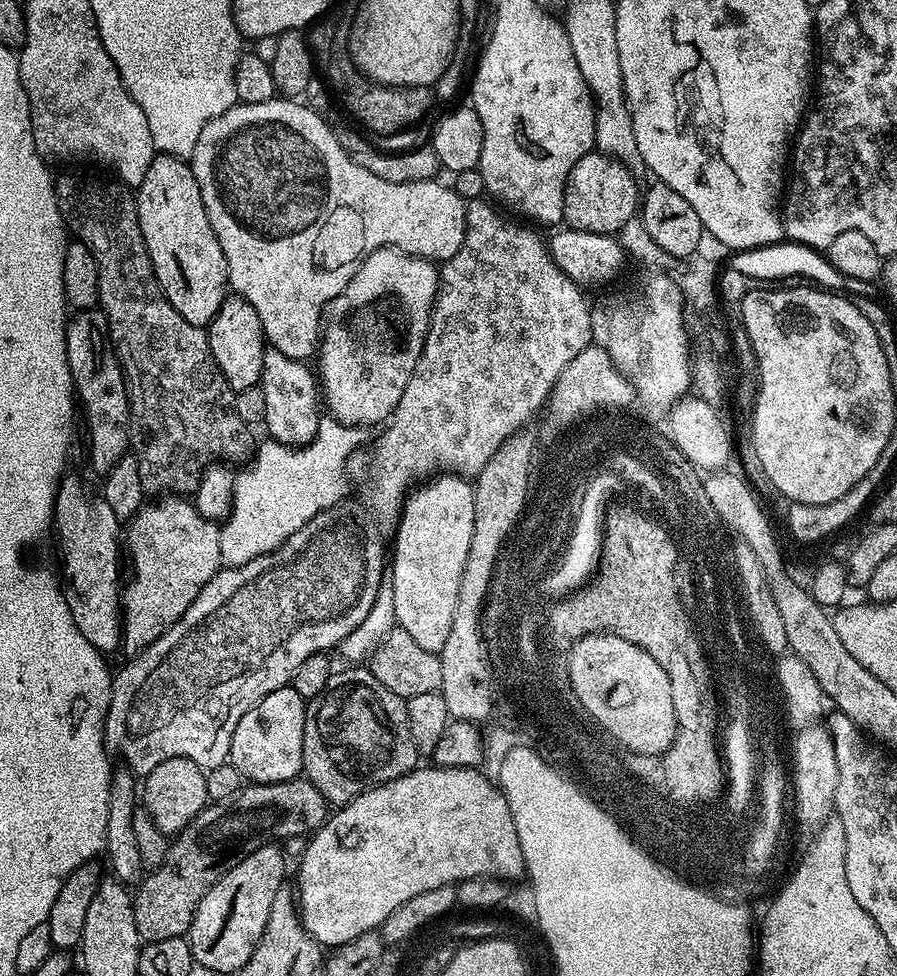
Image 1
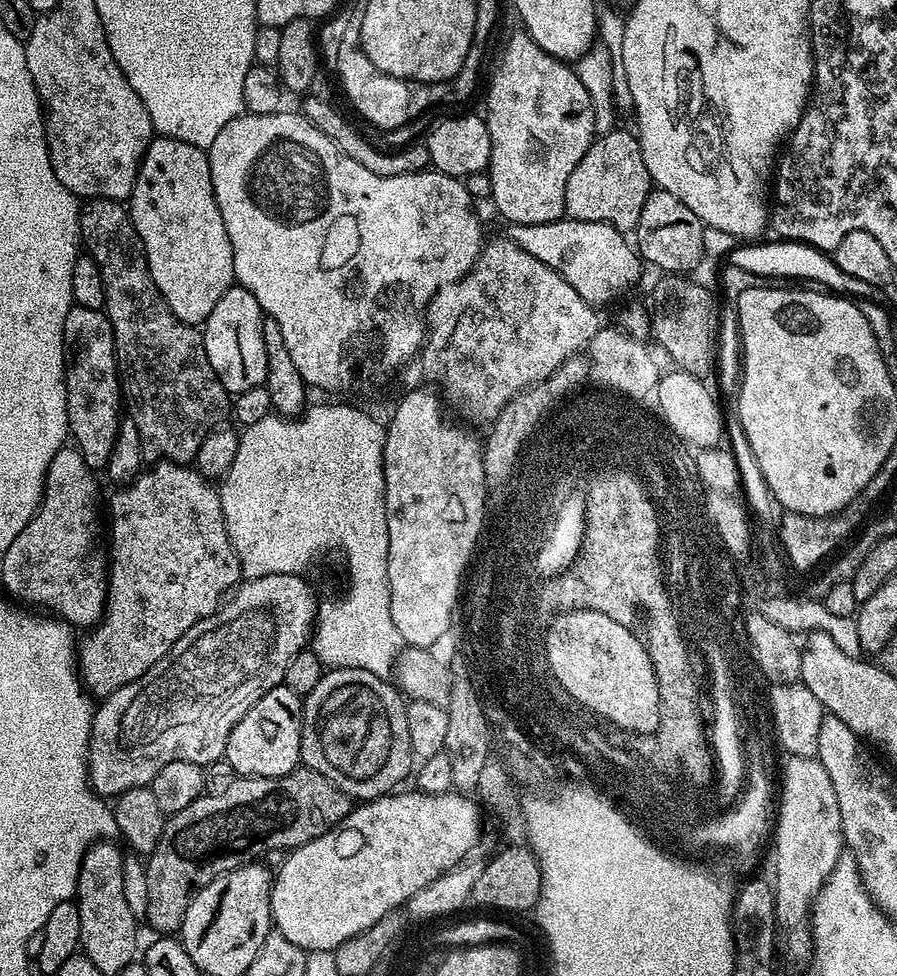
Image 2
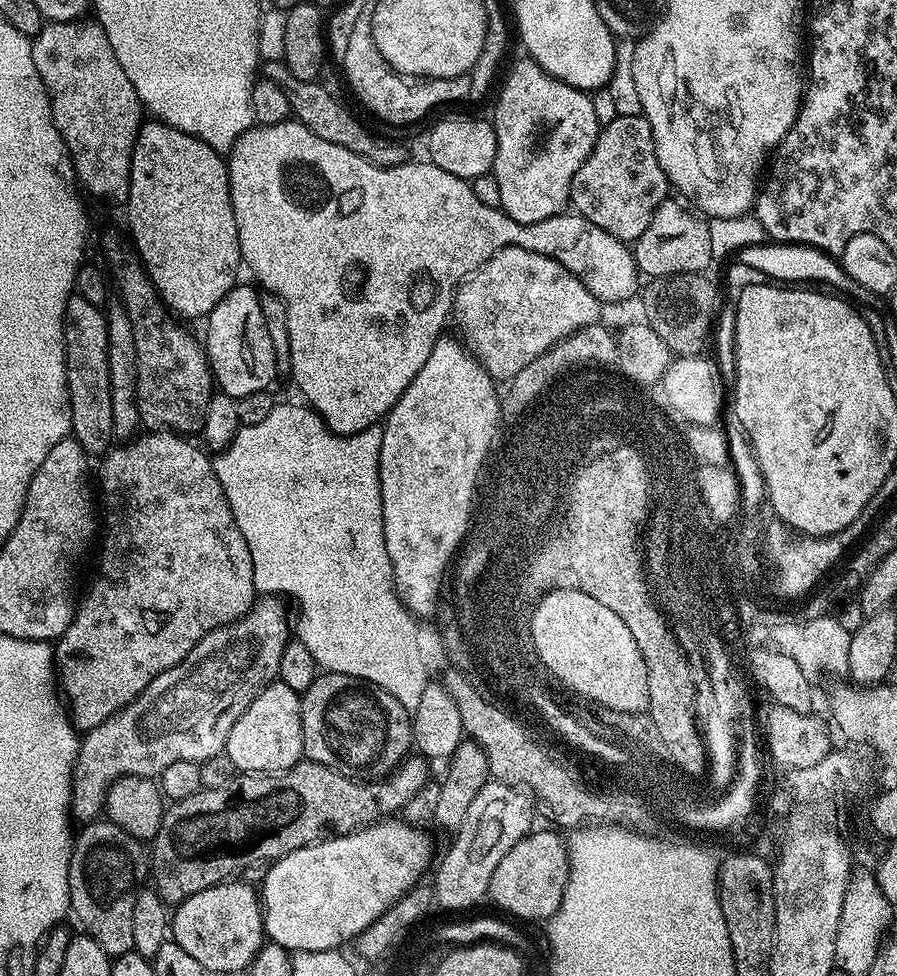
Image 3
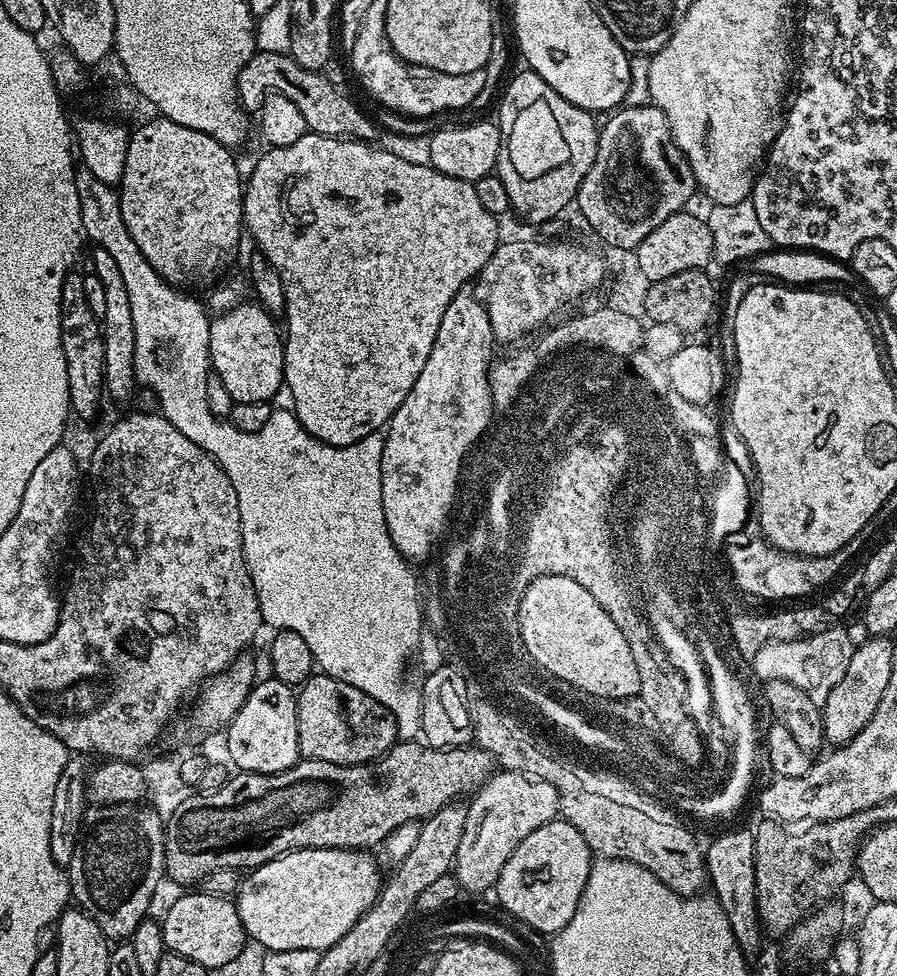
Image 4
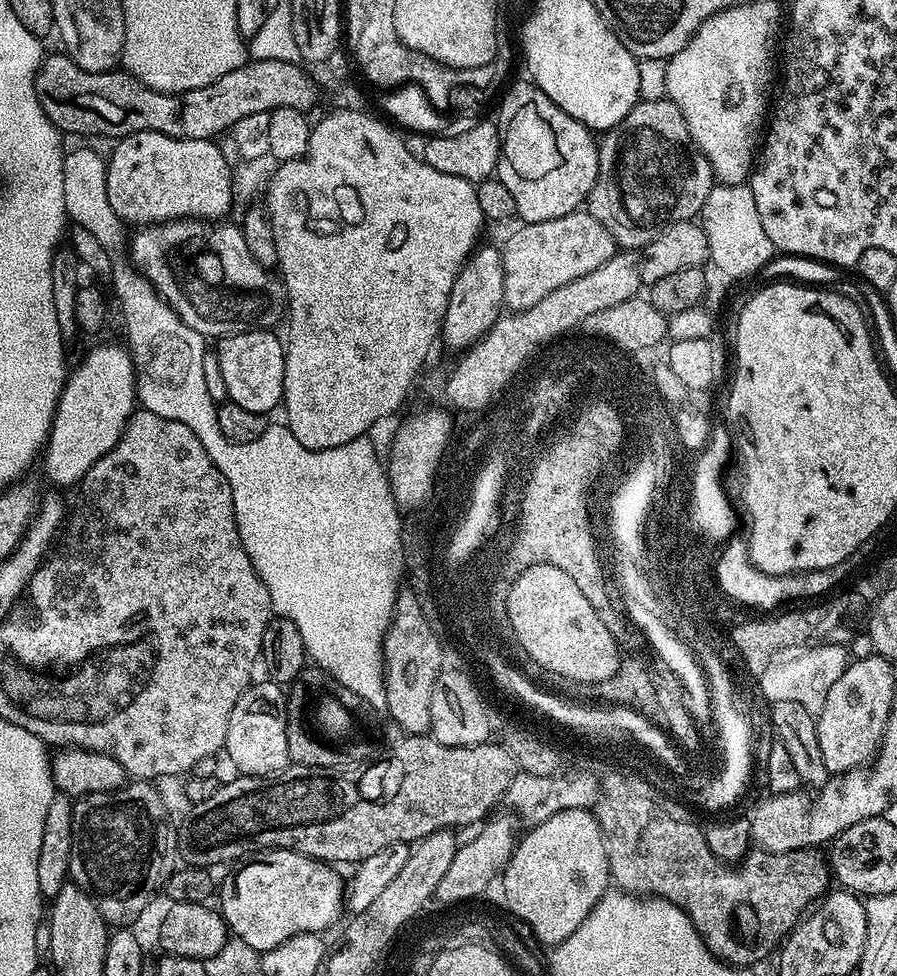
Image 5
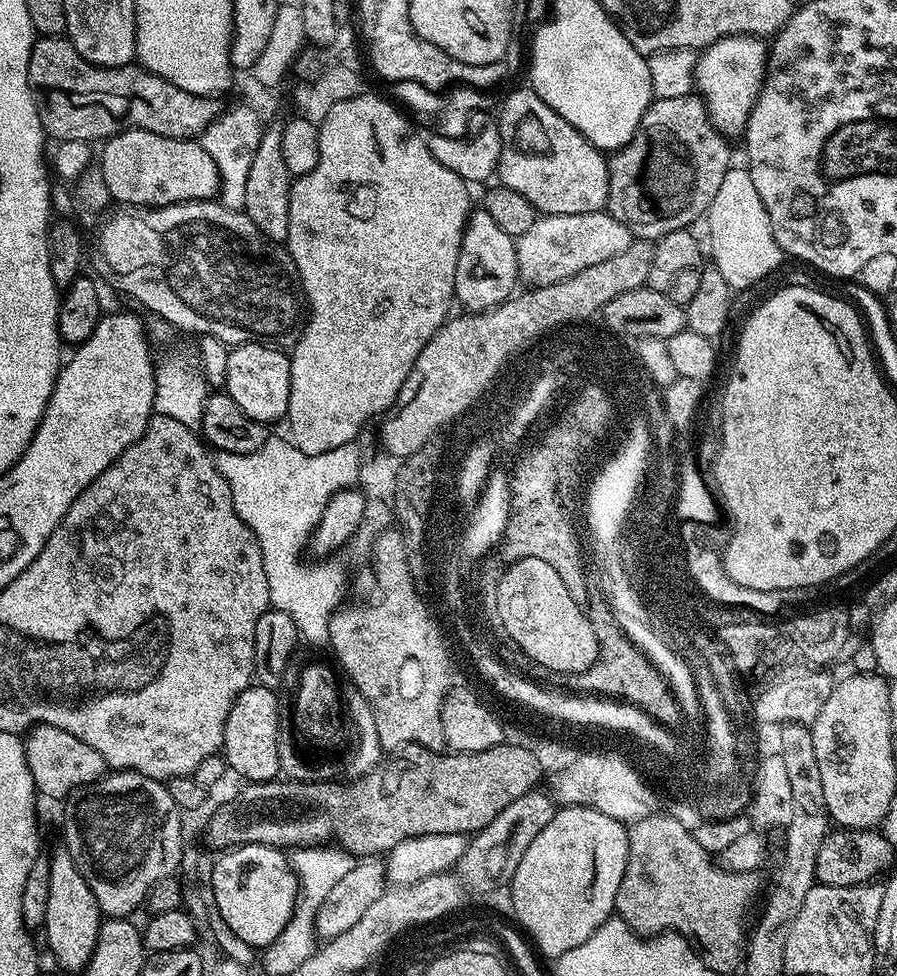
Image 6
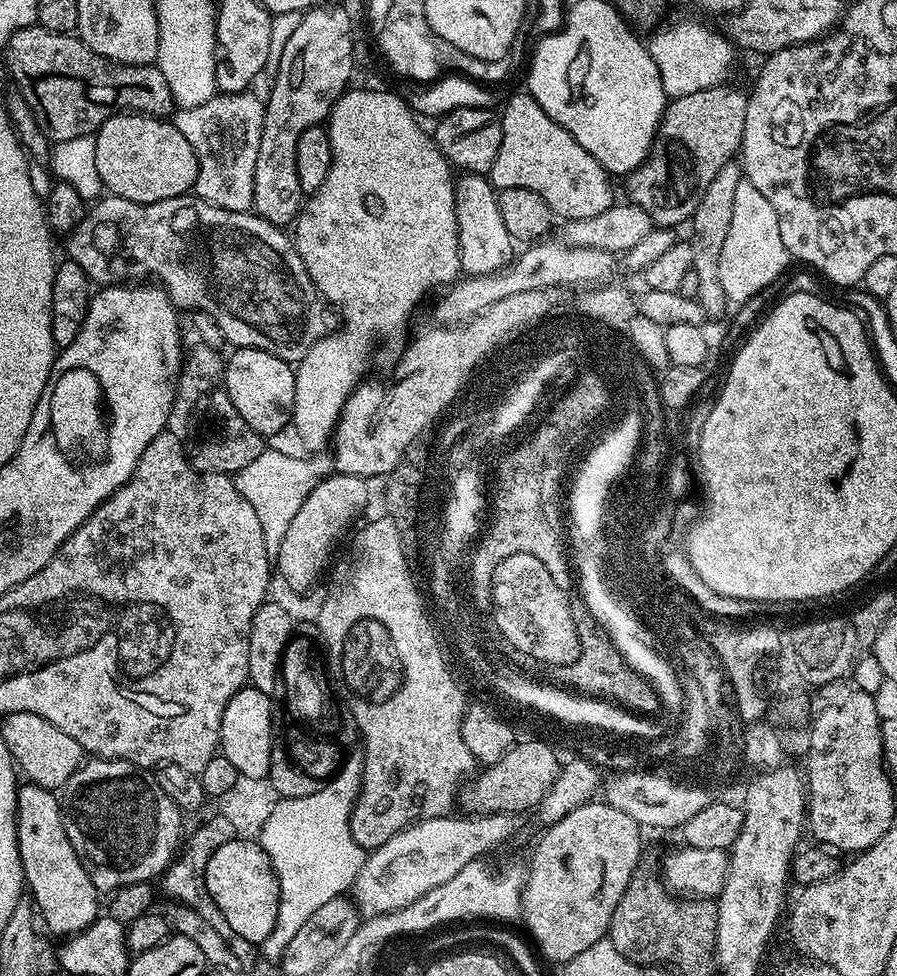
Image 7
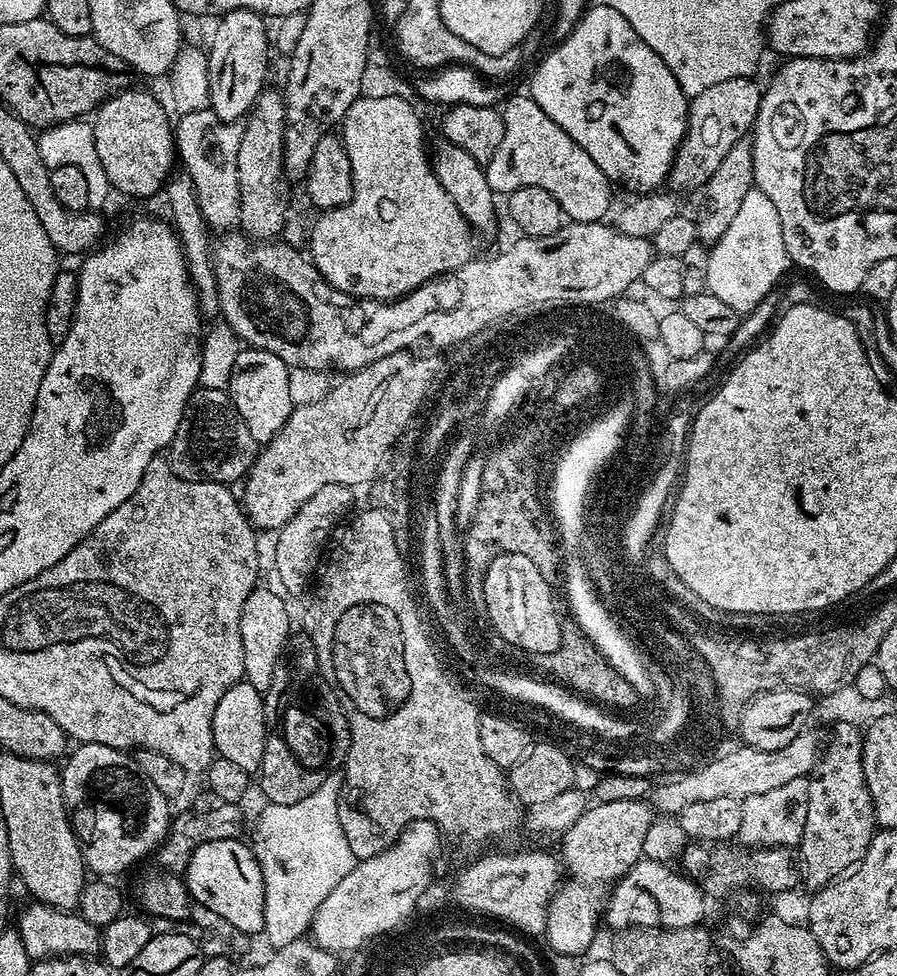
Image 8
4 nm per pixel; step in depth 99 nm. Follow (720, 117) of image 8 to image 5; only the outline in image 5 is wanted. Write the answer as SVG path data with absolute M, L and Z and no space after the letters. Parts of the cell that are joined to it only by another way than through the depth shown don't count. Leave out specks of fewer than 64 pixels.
M637 100L622 123L599 137L598 147L598 178L588 195L586 210L610 230L621 249L643 250L668 225L699 217L714 186L712 167L707 158L694 151L686 118L672 100Z

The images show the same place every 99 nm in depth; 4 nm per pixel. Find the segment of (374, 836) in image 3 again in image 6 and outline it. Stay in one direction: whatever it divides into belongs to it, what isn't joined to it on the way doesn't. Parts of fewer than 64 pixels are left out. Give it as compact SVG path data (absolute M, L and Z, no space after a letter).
M242 844L239 848L230 848L219 853L220 856L216 860L216 865L212 868L212 888L210 884L210 895L214 898L214 902L218 902L218 910L222 910L222 918L226 918L226 922L230 926L230 930L234 930L234 934L238 934L238 938L243 938L245 942L250 942L250 946L257 950L263 950L268 945L274 943L278 938L278 934L282 934L282 930L290 922L290 918L296 909L296 901L300 896L300 881L297 880L295 872L290 867L290 860L287 855L279 848L272 848L269 844Z

